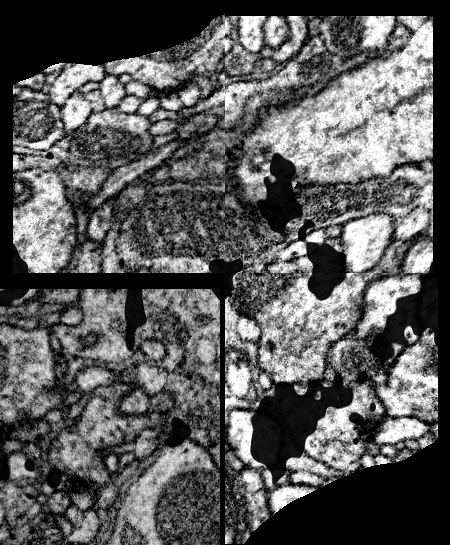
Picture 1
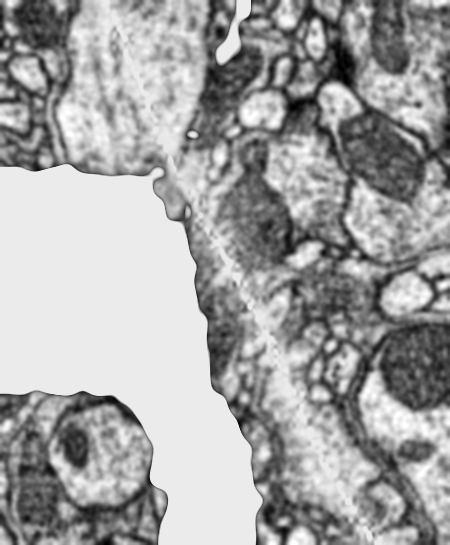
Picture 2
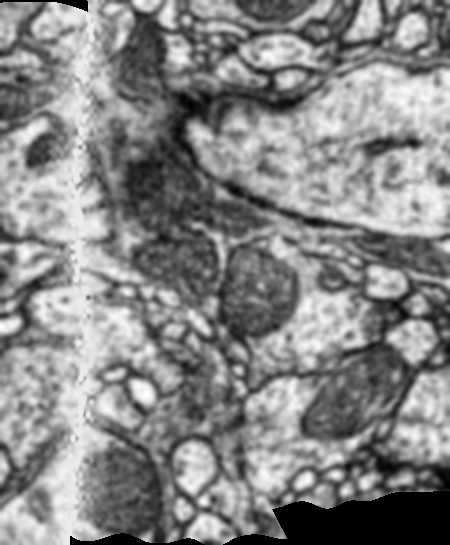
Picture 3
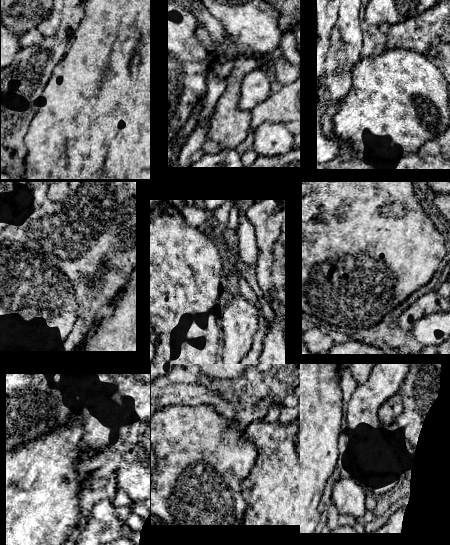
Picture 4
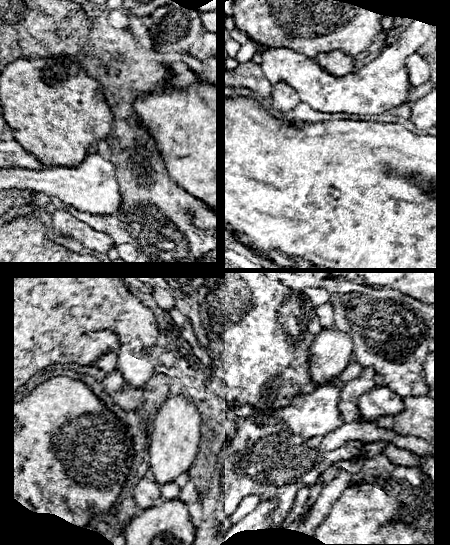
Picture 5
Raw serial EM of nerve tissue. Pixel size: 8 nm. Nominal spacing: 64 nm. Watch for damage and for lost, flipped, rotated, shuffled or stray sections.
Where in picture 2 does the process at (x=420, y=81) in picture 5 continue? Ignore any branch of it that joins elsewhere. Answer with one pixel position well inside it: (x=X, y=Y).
(x=0, y=90)

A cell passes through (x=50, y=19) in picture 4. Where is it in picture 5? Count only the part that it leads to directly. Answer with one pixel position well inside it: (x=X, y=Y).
(x=317, y=297)

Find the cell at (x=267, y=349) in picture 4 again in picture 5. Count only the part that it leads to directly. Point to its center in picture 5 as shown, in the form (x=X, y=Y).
(x=94, y=187)

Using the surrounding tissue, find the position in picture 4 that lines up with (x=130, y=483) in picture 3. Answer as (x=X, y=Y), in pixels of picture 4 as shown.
(x=357, y=303)

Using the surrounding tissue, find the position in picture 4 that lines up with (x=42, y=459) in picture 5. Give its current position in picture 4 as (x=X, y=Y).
(x=339, y=241)

